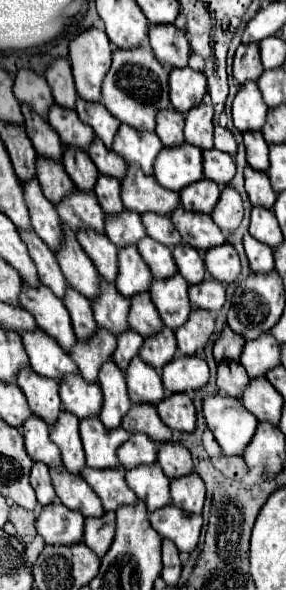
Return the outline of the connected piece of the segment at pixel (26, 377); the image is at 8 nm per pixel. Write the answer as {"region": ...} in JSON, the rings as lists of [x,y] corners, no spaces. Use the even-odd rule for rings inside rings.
{"region":[[[26,367],[26,371],[20,371],[16,385],[26,395],[32,413],[36,417],[44,419],[48,423],[48,427],[52,429],[62,411],[60,397],[58,397],[58,381],[34,375],[34,371],[30,367]]]}

